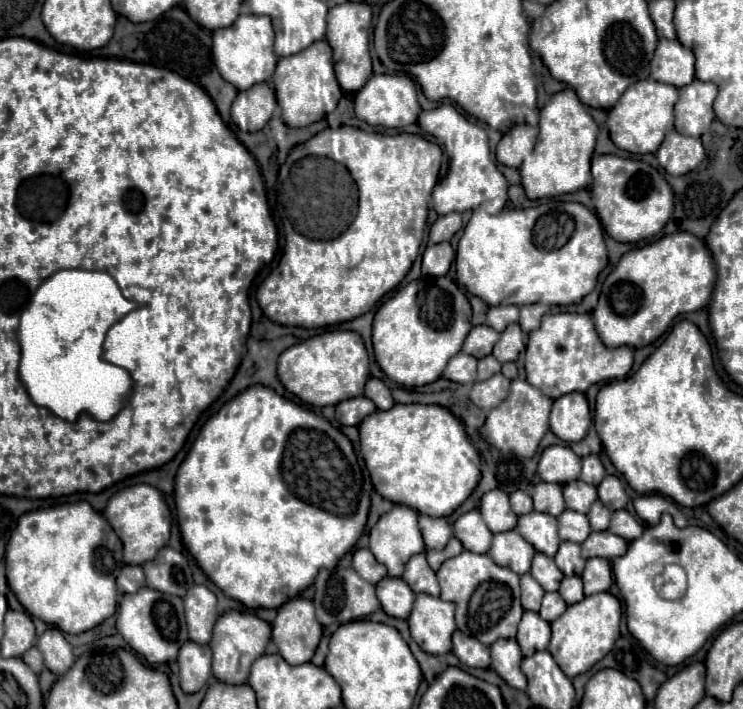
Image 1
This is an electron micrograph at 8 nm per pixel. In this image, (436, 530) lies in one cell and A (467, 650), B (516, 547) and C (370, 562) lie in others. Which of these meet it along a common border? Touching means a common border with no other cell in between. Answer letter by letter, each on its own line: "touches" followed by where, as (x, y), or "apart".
A: apart
B: apart
C: apart

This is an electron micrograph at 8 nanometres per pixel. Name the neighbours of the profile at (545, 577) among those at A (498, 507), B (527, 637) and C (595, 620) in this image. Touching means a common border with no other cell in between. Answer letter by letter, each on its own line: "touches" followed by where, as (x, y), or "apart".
A: apart
B: apart
C: apart

